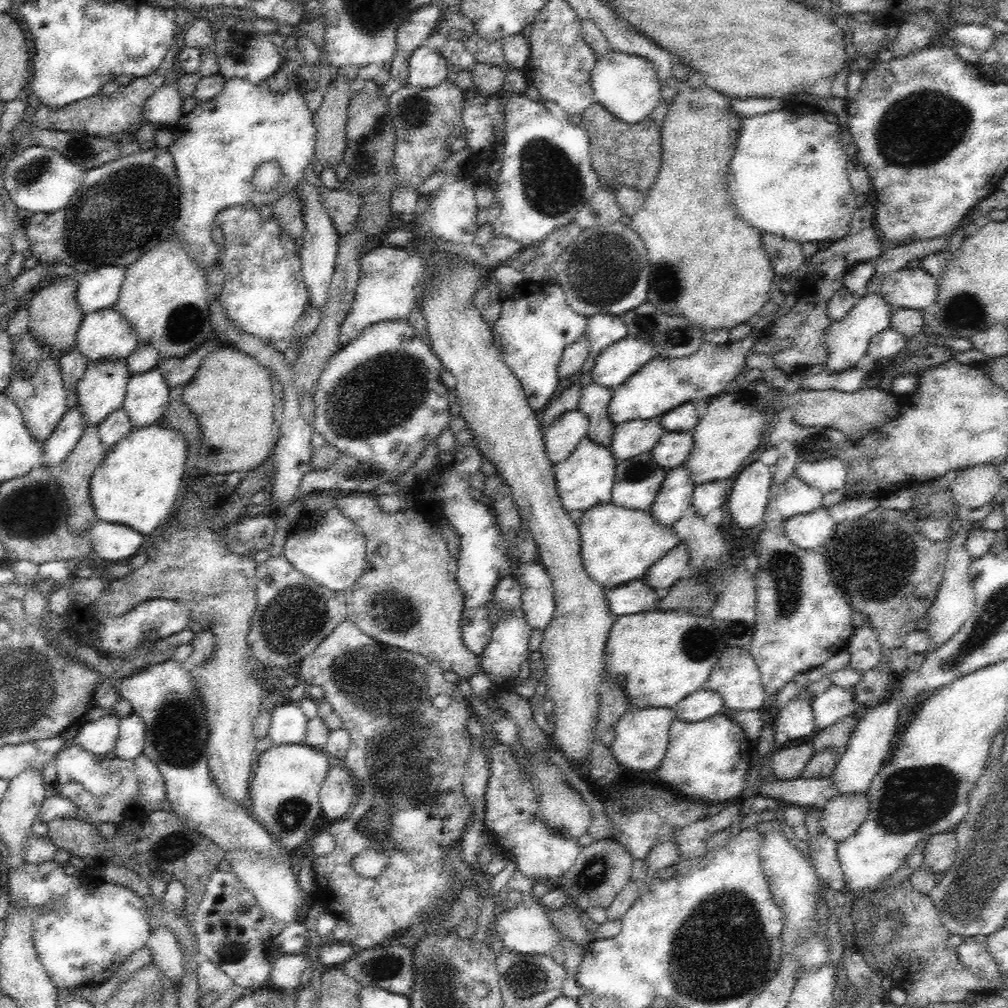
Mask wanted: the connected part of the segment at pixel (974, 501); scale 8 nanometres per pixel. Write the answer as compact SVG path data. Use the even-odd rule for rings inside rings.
M976 464L957 471L950 485L953 503L964 511L979 509L993 502L1006 480L998 473L996 464Z

